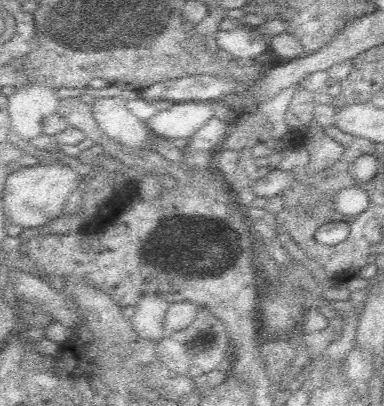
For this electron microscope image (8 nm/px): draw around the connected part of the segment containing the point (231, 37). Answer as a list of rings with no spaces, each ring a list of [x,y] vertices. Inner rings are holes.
[[[239,24],[231,30],[214,33],[220,51],[228,51],[229,58],[256,58],[269,50],[270,37],[258,26]]]

